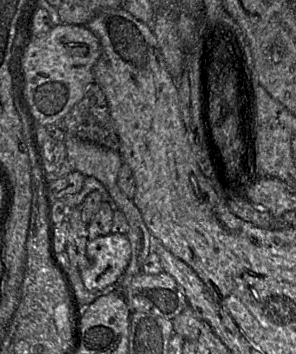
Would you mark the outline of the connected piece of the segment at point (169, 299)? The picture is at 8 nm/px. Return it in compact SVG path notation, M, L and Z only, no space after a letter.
M162 272L135 276L123 274L118 282L130 312L144 312L173 320L186 307L187 300L177 282Z

